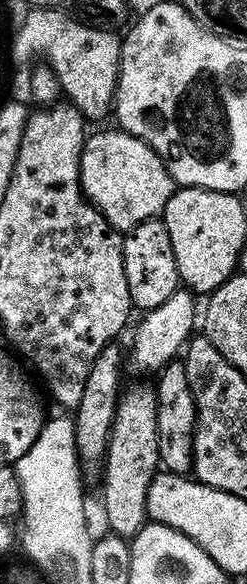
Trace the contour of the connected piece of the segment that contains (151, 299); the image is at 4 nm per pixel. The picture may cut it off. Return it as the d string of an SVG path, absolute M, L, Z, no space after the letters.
M160 217L149 218L124 235L123 272L127 272L127 288L131 292L134 307L141 312L159 308L167 296L179 289L181 277L177 273L171 236Z

